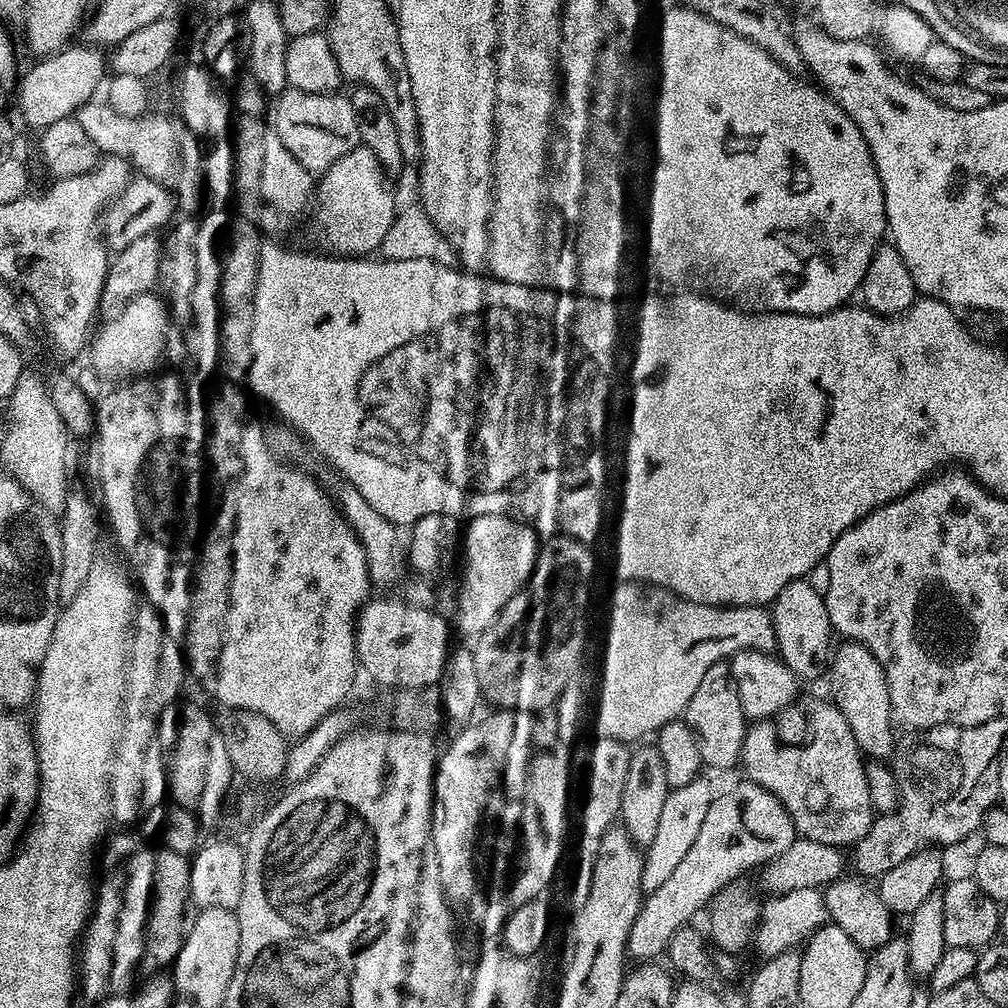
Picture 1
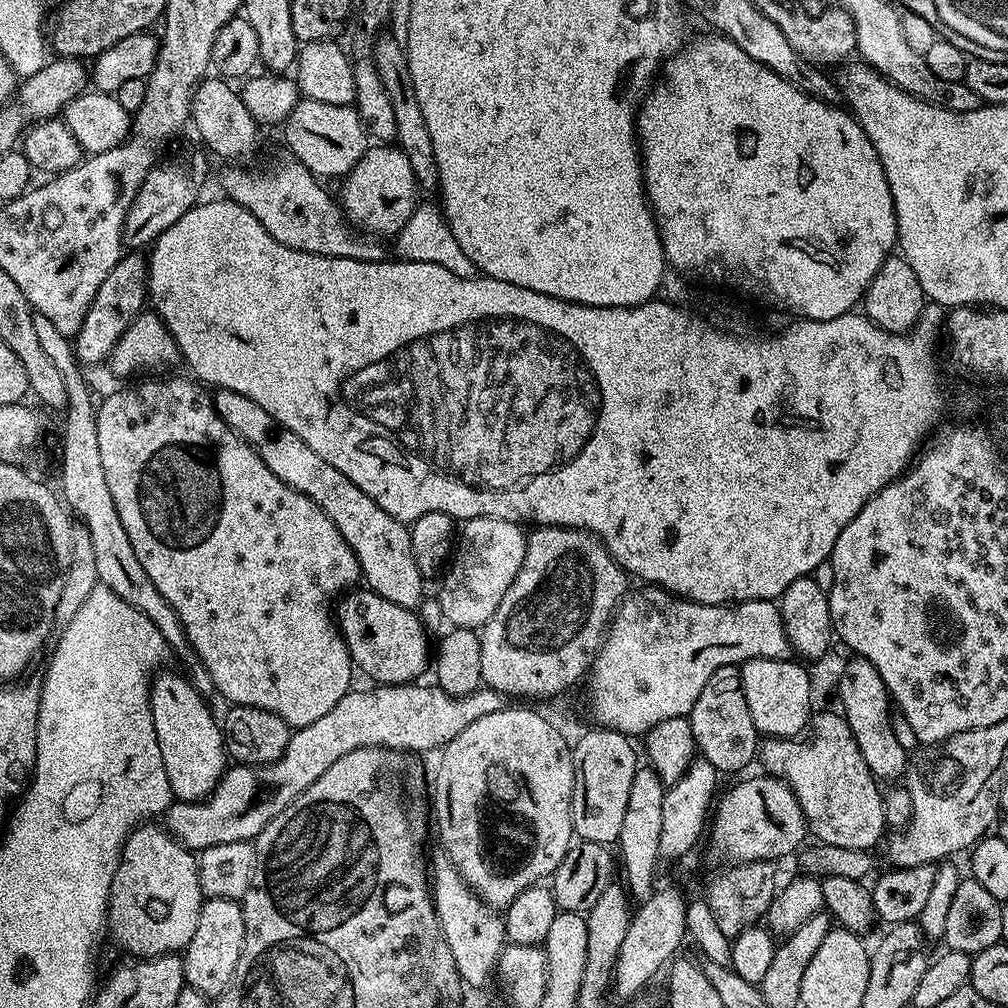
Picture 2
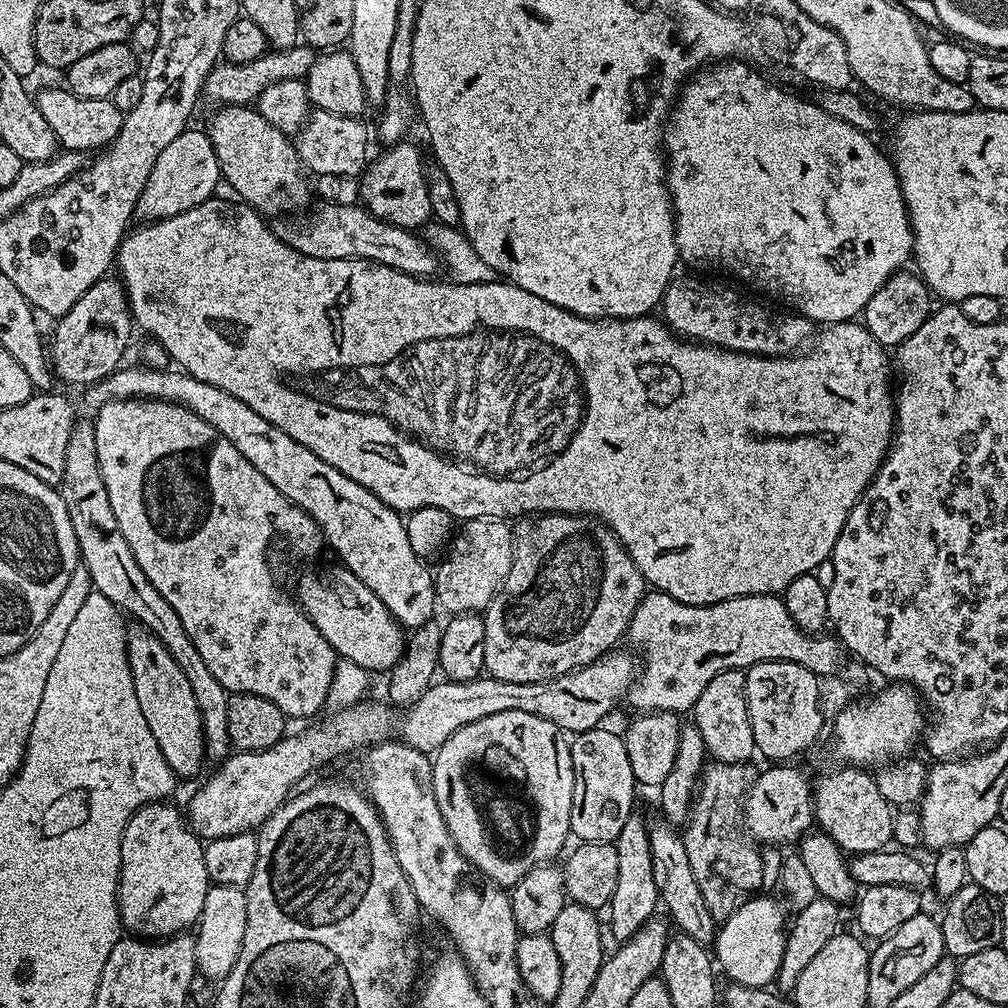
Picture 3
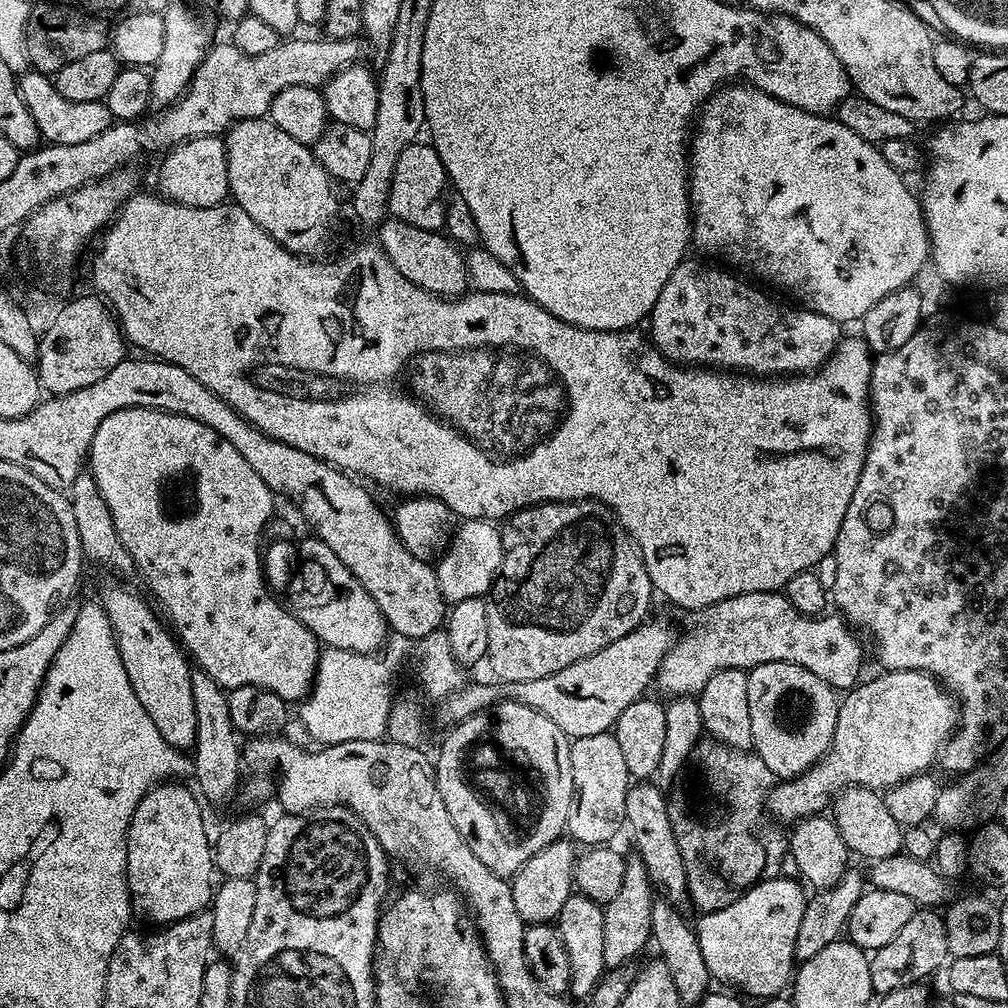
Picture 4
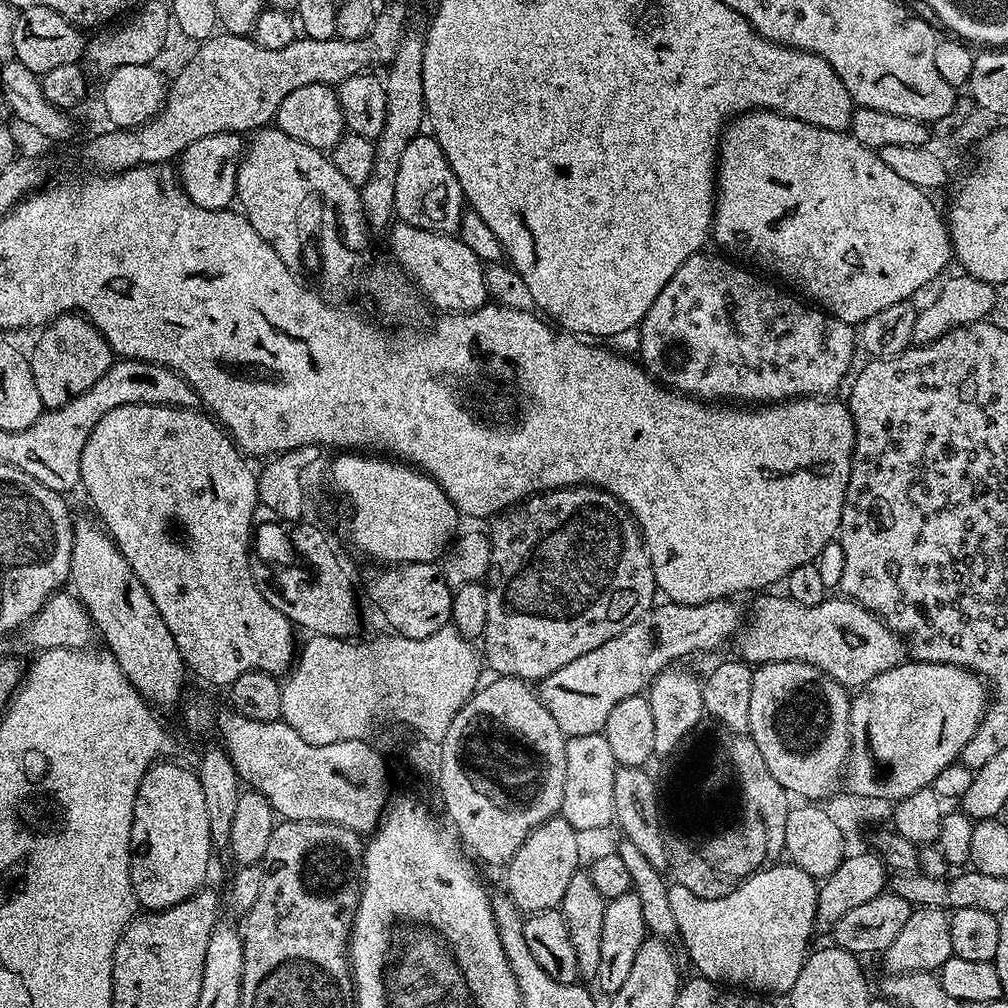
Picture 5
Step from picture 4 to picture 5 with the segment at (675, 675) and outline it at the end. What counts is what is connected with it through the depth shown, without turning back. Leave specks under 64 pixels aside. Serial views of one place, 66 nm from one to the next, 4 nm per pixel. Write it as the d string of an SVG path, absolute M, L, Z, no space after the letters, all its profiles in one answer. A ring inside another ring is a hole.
M760 594L738 633L739 659L759 666L774 662L798 662L814 666L849 690L859 690L870 678L905 663L906 644L870 610L847 598L825 598L818 606L802 606L786 594Z

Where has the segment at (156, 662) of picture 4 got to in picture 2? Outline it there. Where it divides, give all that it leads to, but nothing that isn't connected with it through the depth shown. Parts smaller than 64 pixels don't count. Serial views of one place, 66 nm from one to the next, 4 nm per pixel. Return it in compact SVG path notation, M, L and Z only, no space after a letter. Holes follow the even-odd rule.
M161 671L160 677L151 681L148 701L156 731L162 766L170 778L170 790L176 800L200 802L213 792L226 771L226 749L221 725L212 717L205 697L188 681L187 675Z

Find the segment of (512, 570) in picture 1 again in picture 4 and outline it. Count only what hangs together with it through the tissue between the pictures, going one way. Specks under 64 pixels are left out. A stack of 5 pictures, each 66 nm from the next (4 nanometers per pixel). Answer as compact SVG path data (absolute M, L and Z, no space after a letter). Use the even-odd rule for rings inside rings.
M464 520L461 525L453 531L448 547L443 549L440 564L435 565L438 590L442 590L442 598L449 605L466 602L466 598L487 597L500 575L504 557L500 528L493 521Z

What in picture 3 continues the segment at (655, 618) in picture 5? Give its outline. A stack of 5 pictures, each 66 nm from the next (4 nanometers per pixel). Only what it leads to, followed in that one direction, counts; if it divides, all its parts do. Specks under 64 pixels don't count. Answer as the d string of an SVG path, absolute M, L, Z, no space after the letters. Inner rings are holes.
M613 650L599 656L593 664L587 664L572 672L555 676L553 680L542 682L502 682L493 676L481 674L466 682L445 679L444 684L433 683L416 703L403 713L404 722L400 726L400 732L404 735L401 736L403 743L409 744L411 748L417 748L419 752L432 754L453 734L462 730L462 726L470 726L470 722L478 722L478 718L490 718L490 714L506 714L506 710L522 710L522 714L534 714L538 718L546 718L546 722L554 722L568 734L599 728L607 721L604 719L615 710L616 703L627 697L629 688L638 679L637 661L635 664L626 653L620 651Z

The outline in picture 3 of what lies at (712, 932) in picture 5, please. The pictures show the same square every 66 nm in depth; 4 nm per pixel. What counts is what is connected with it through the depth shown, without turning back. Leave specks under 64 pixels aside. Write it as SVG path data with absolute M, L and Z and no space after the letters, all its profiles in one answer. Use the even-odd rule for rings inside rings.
M761 894L748 900L717 929L714 956L717 965L720 968L722 966L727 979L733 983L751 988L769 987L775 981L778 967L781 966L788 916L785 916L778 901L767 896Z

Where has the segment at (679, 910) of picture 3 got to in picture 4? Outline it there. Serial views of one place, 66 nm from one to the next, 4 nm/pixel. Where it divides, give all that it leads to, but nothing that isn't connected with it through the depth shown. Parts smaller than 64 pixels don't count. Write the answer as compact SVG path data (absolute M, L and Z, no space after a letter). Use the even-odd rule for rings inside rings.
M636 782L626 794L626 828L632 831L632 840L636 843L635 853L640 855L648 871L650 882L663 899L675 906L689 899L686 866L682 862L682 850L678 850L678 838L670 826L670 814L665 793L652 782Z

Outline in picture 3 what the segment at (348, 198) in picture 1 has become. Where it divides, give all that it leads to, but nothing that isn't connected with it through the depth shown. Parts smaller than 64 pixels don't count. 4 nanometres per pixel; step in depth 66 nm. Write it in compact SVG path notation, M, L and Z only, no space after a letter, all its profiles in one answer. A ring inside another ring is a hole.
M401 142L385 147L384 153L365 167L358 180L361 196L359 199L363 207L379 220L390 222L399 228L418 230L429 223L432 215L430 190L424 173L426 161L420 157L419 150L408 143Z

